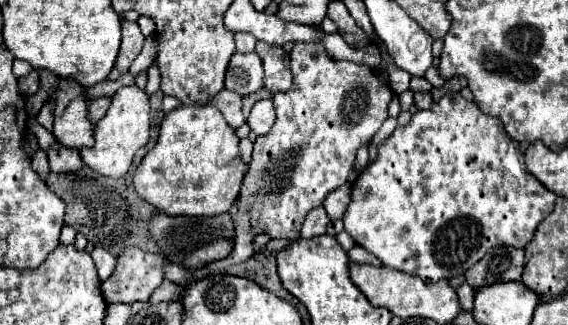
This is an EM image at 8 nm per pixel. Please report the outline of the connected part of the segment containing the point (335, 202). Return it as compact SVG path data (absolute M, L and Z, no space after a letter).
M346 183L346 185L334 189L332 193L328 193L322 205L324 205L326 213L330 215L330 219L340 219L346 211L348 203L350 203L350 183Z

